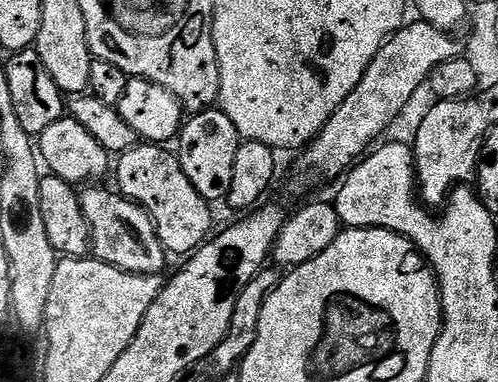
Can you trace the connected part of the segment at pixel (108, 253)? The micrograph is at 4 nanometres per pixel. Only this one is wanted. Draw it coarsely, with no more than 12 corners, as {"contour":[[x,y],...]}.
{"contour":[[115,190],[80,191],[91,254],[160,275],[166,252],[151,217]]}

